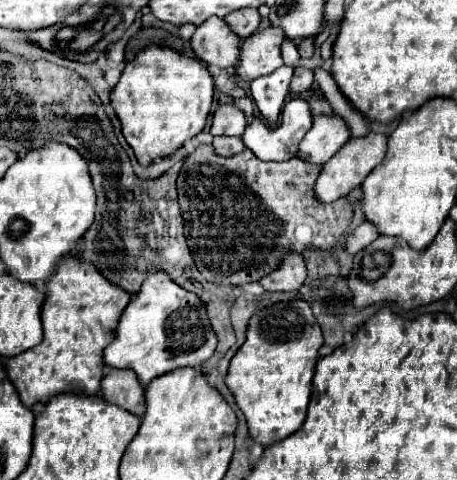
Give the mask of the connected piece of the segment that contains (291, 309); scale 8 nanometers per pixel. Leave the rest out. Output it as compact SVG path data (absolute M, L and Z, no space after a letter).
M305 300L277 302L251 316L247 340L231 358L225 384L245 414L249 436L257 444L271 446L285 440L303 424L321 344L321 328Z

